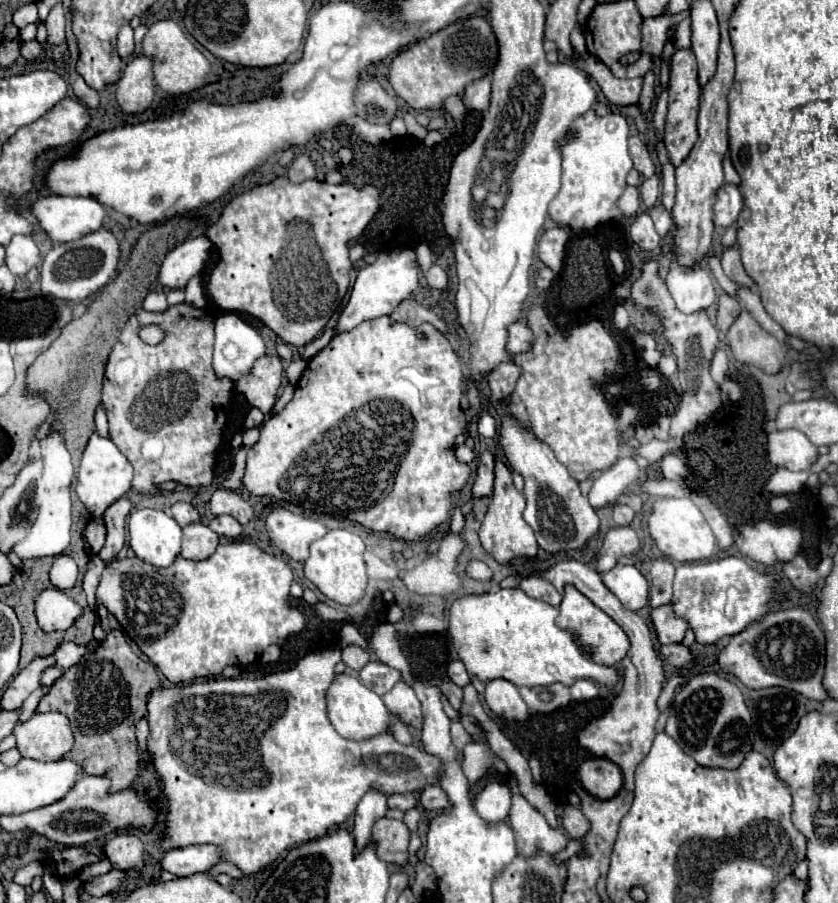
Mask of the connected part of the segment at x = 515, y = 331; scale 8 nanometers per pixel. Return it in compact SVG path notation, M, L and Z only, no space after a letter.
M514 322L508 326L508 342L506 350L510 354L520 354L526 352L532 346L532 332L524 322Z

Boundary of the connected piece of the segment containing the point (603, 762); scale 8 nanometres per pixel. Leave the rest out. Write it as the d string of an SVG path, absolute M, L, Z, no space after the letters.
M590 758L578 768L580 784L600 800L610 800L622 788L622 772L606 758Z

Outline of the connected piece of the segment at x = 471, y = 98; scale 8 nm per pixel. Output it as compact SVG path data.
M490 76L468 84L466 94L464 94L464 104L468 110L480 110L480 112L484 112L488 108L488 104L490 104Z

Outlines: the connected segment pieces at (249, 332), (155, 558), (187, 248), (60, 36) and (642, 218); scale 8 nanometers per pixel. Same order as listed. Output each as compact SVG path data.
M222 312L214 316L214 372L218 378L236 382L246 376L254 362L266 354L264 340L240 316Z
M132 510L128 518L128 532L134 554L152 566L170 566L180 554L182 528L164 510Z
M198 236L194 240L186 240L174 250L170 250L160 264L158 282L166 288L184 288L186 282L196 276L210 252L210 240L206 236Z
M62 2L54 4L48 18L46 18L46 28L48 28L48 44L60 44L64 42L64 26L66 26L66 16Z
M646 212L638 214L636 220L632 222L630 236L632 236L632 242L638 244L644 252L652 252L652 250L660 248L660 236L656 234L652 218Z

